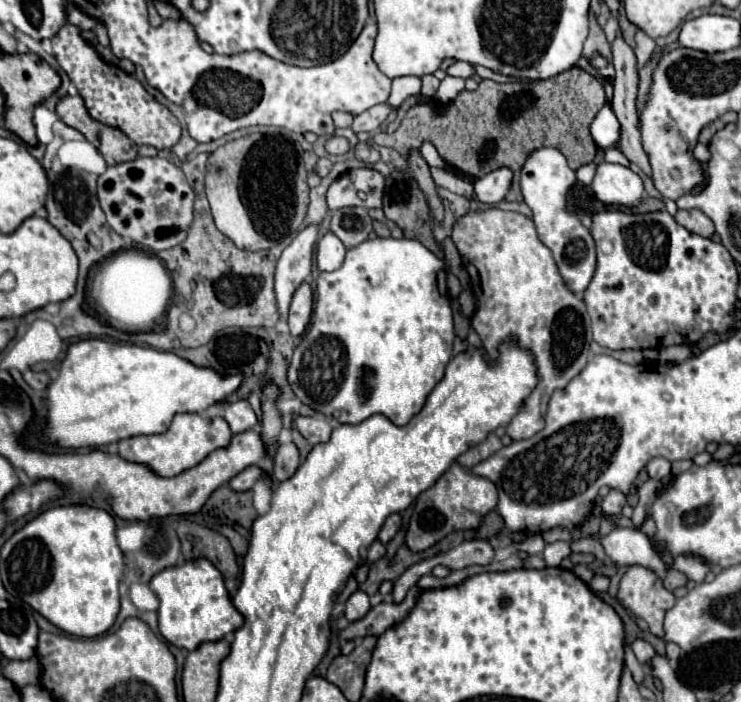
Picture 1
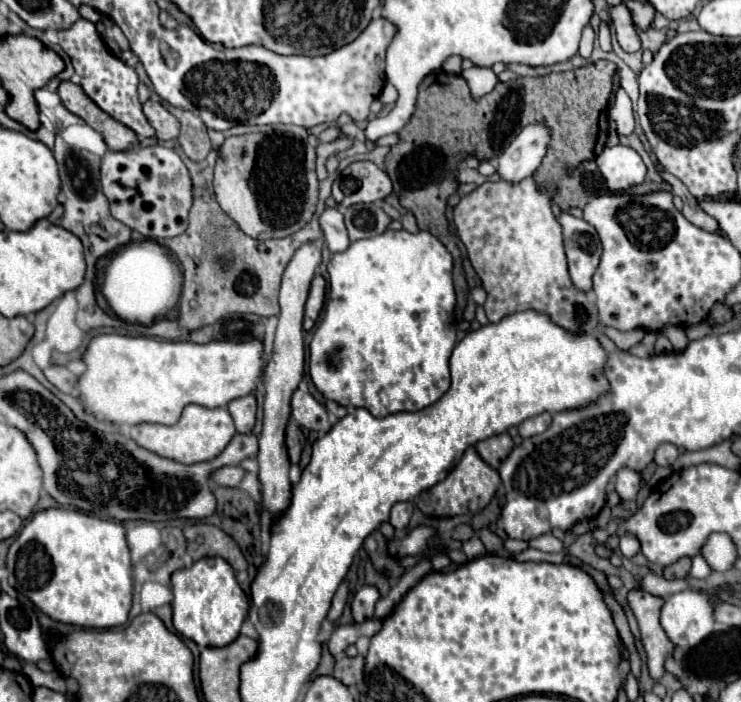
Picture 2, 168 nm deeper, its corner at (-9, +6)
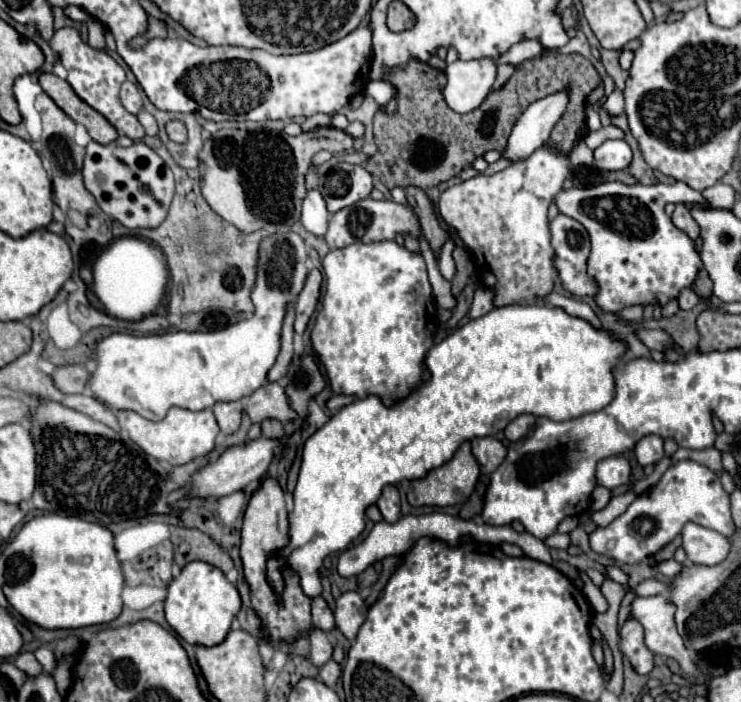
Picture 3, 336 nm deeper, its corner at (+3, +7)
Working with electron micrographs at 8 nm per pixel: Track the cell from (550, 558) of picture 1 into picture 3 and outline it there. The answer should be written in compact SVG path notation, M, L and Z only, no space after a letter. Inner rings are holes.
M432 512L432 514L422 514L422 516L402 516L396 524L388 524L388 522L378 522L374 524L374 528L370 530L368 538L360 544L360 546L354 546L346 552L342 552L340 560L338 560L338 572L340 576L356 576L360 572L364 572L370 564L378 562L378 560L384 560L388 556L402 556L406 552L410 552L416 544L416 540L420 538L432 538L432 540L442 540L450 546L456 546L458 540L464 536L464 534L470 534L472 538L480 540L480 542L488 542L488 544L500 544L500 542L510 542L510 544L516 544L520 546L526 556L534 558L534 560L540 560L544 564L552 564L552 558L550 558L550 552L548 552L548 546L538 540L536 536L528 534L528 532L516 532L512 526L486 526L486 524L476 524L472 520L460 520L460 518L454 518L454 516L448 516L448 514L440 514L440 512Z

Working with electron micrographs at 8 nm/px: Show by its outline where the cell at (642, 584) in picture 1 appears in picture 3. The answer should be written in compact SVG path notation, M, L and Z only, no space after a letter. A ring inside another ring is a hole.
M626 620L620 628L620 650L628 656L632 668L638 674L650 674L654 668L654 656L644 644L644 628L636 620Z

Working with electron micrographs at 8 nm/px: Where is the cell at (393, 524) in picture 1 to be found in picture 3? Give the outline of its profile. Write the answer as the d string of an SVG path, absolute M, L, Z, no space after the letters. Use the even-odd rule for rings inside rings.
M388 486L384 488L380 500L376 502L376 506L380 508L382 516L386 522L396 522L400 518L400 494L396 490L396 486Z

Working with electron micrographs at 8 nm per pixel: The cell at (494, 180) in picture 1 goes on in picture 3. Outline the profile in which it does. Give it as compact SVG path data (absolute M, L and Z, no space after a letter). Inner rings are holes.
M556 92L530 104L528 110L524 110L524 114L516 120L508 136L508 144L502 150L502 158L508 162L526 160L532 152L542 148L548 142L554 124L564 114L566 102L566 92Z

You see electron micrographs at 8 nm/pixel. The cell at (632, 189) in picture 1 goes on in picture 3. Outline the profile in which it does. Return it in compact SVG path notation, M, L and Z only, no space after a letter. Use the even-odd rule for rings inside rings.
M606 140L594 150L594 166L604 172L626 170L632 162L632 150L624 140Z

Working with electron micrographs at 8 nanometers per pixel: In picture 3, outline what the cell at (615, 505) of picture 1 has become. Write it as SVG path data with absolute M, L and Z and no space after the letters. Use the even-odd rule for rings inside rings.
M612 456L598 464L596 480L604 488L616 488L620 484L626 484L630 480L630 464L624 456Z

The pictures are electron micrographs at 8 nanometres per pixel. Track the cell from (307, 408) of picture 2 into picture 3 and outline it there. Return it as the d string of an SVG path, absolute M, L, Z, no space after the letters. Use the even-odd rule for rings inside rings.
M266 382L260 386L246 404L246 412L252 418L252 422L262 422L266 418L276 418L282 424L296 420L296 410L290 406L288 394L284 392L284 386L276 382Z

